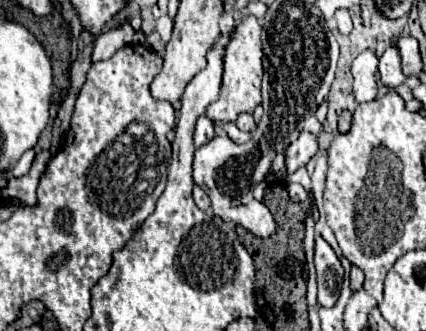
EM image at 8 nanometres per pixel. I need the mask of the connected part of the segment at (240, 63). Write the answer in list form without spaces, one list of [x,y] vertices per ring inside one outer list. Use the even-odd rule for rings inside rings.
[[[246,16],[236,24],[228,46],[224,48],[224,74],[220,86],[220,98],[206,108],[206,116],[212,122],[234,122],[238,114],[252,114],[262,102],[260,82],[262,82],[262,26],[256,16]]]

